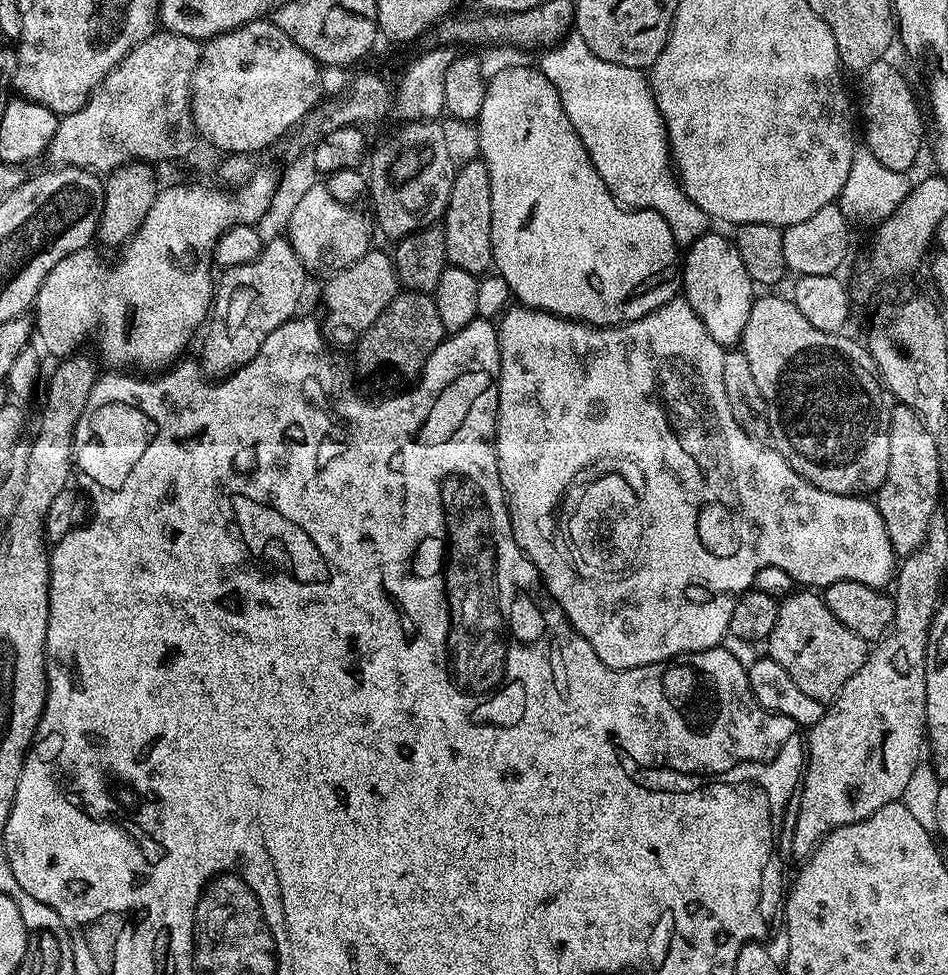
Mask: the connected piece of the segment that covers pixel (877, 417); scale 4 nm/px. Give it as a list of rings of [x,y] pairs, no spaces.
[[[764,296],[753,299],[752,309],[750,310],[750,322],[746,322],[746,330],[742,341],[742,351],[746,354],[750,362],[750,370],[754,373],[754,382],[758,382],[758,390],[762,390],[762,398],[766,398],[768,403],[768,417],[770,418],[770,437],[771,447],[786,458],[788,465],[793,468],[806,482],[810,482],[818,490],[829,492],[835,496],[864,496],[865,494],[875,493],[877,488],[882,486],[886,478],[886,470],[890,466],[890,414],[894,397],[887,388],[884,381],[880,379],[876,364],[868,354],[868,349],[863,343],[851,340],[845,334],[818,330],[802,318],[802,310],[792,303],[791,299],[780,296]]]

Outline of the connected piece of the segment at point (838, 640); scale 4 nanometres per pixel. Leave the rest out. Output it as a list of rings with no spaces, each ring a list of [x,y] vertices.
[[[796,590],[780,600],[778,622],[774,622],[766,647],[771,660],[778,662],[804,693],[821,702],[836,699],[842,686],[858,674],[870,651],[863,638],[854,634],[854,630],[846,630],[846,626],[830,614],[823,595],[812,590]]]

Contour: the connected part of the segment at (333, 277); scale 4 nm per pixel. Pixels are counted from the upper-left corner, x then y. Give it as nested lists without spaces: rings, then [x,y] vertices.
[[[369,250],[358,262],[346,266],[340,272],[333,272],[324,284],[324,312],[322,331],[329,341],[355,345],[370,326],[378,320],[378,314],[390,306],[390,302],[401,291],[400,279],[391,255],[386,251]]]

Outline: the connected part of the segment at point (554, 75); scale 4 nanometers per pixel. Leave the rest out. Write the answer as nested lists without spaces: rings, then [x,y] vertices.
[[[575,30],[569,31],[545,52],[548,53],[538,61],[540,73],[554,86],[578,138],[584,143],[589,158],[594,162],[594,170],[598,170],[602,182],[606,182],[615,200],[626,208],[645,208],[662,214],[680,246],[693,244],[699,236],[709,231],[710,217],[698,210],[694,202],[690,202],[679,179],[674,175],[674,168],[670,163],[668,132],[664,129],[664,120],[660,117],[656,99],[652,96],[649,77],[641,69],[618,66],[614,62],[598,58],[590,50],[590,46],[586,46],[582,34]]]

